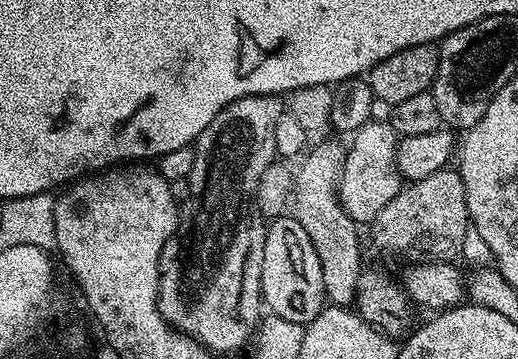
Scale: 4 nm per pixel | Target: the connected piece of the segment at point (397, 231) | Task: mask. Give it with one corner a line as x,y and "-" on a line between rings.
447,168
424,176
424,180
406,182
388,204
375,216
374,242
382,250
407,258
407,263
448,262
457,259
458,249
466,242
471,229
464,180
457,169

